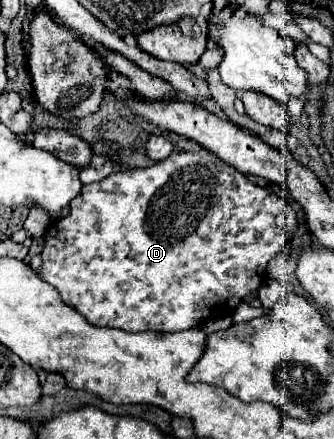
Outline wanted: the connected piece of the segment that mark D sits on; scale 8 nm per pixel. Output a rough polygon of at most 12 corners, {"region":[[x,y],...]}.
{"region":[[214,153],[84,185],[40,279],[174,333],[262,285],[296,213]]}

